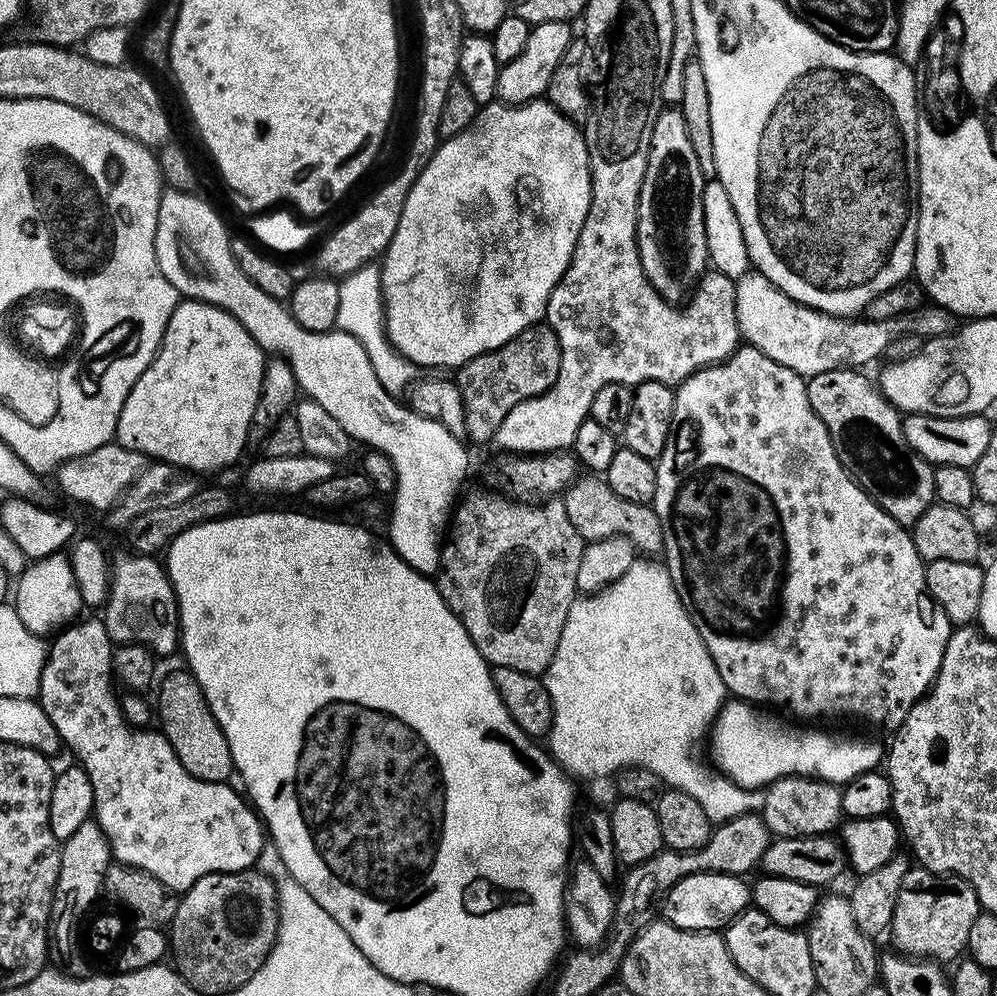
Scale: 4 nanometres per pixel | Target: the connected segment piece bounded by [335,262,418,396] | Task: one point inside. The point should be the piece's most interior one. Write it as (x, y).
(360, 306)

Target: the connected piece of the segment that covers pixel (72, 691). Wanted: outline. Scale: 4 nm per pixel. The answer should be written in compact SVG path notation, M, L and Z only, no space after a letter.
M77 619L75 622L68 624L63 630L57 631L52 641L54 641L53 644L49 643L46 648L44 665L42 666L42 674L40 675L38 702L42 706L42 710L46 710L46 718L50 718L50 722L54 722L54 730L58 730L63 747L65 749L69 748L80 759L77 760L79 767L84 768L86 774L90 774L90 786L94 786L94 819L106 834L108 844L112 848L113 857L119 863L128 864L131 868L148 872L154 878L158 878L158 882L162 882L171 892L177 894L187 892L190 886L194 886L194 882L198 882L198 878L202 878L206 874L214 874L215 872L243 872L251 869L259 861L260 851L266 846L264 821L260 819L255 807L239 791L236 793L231 788L231 783L202 781L188 773L183 768L182 762L179 761L178 755L176 755L175 750L162 731L155 730L155 732L152 732L153 730L134 728L126 722L126 718L120 713L117 693L112 693L112 684L114 685L112 653L114 645L109 636L106 635L106 626L103 619Z

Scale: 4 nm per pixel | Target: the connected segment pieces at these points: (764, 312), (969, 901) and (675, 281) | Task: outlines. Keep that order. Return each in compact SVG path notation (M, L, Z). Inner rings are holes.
M750 270L735 281L736 317L743 343L762 350L766 358L790 366L790 370L805 378L835 368L863 369L863 364L881 359L896 336L939 338L952 336L956 324L958 328L958 317L945 308L925 306L902 314L899 320L841 318L794 302L761 272Z
M909 867L894 906L891 947L913 958L959 961L968 946L966 937L970 934L970 925L981 910L978 894L974 894L970 882L943 872L931 872L929 868Z
M678 106L661 107L654 122L654 134L650 134L650 154L646 174L638 202L636 241L642 270L648 284L669 304L679 305L689 299L690 293L700 283L701 276L709 271L710 261L706 246L706 222L702 218L702 194L706 177L698 166L698 157L690 147L690 134L686 134L686 118Z

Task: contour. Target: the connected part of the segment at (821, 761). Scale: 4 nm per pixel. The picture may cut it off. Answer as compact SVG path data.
M735 698L729 699L716 715L716 722L710 729L711 763L741 789L760 790L783 776L815 776L818 780L843 786L863 772L873 771L879 760L881 763L882 748L872 740L831 736L828 732L819 732L816 729L819 727L787 724L776 716L779 715Z

